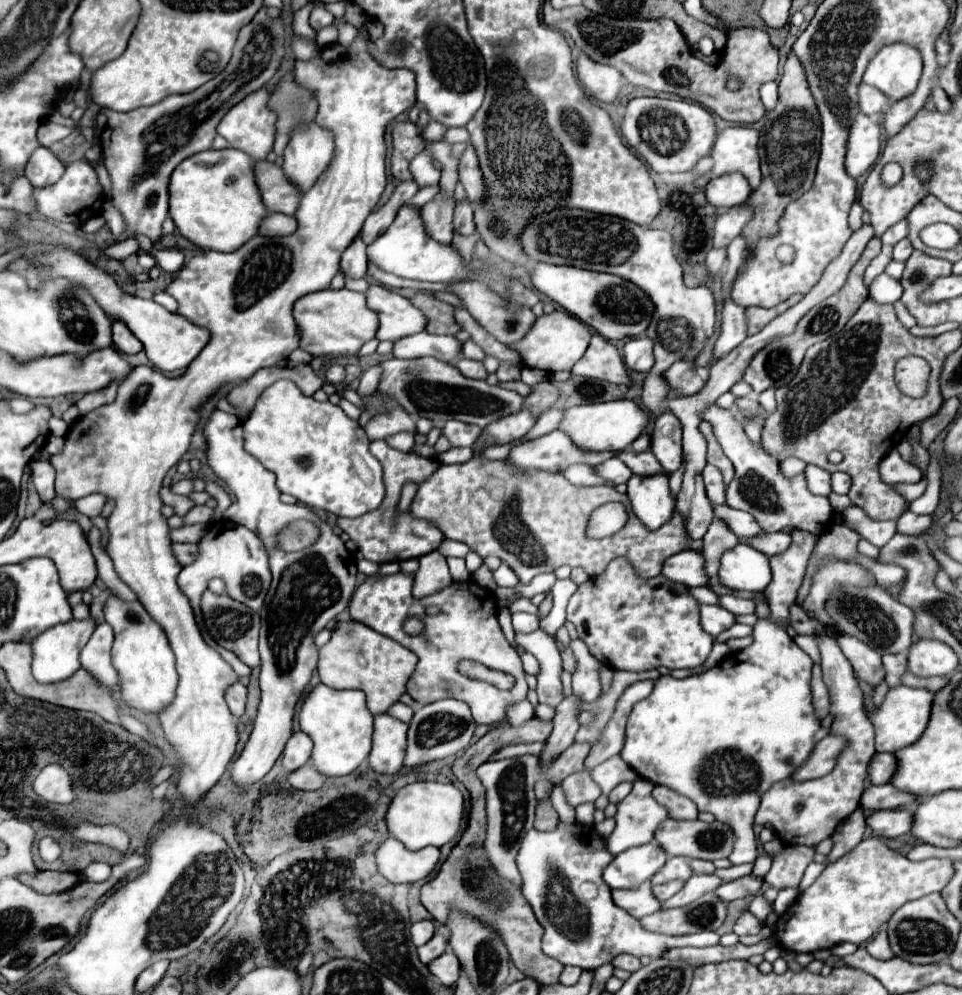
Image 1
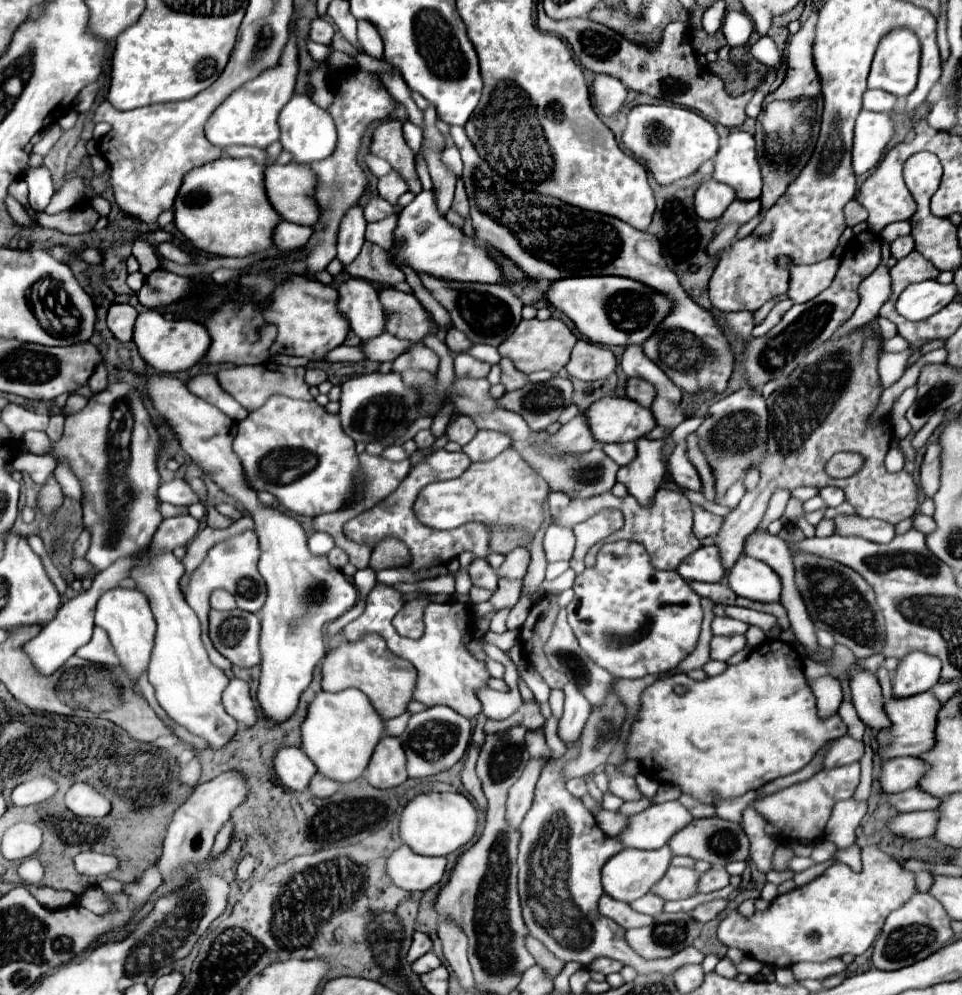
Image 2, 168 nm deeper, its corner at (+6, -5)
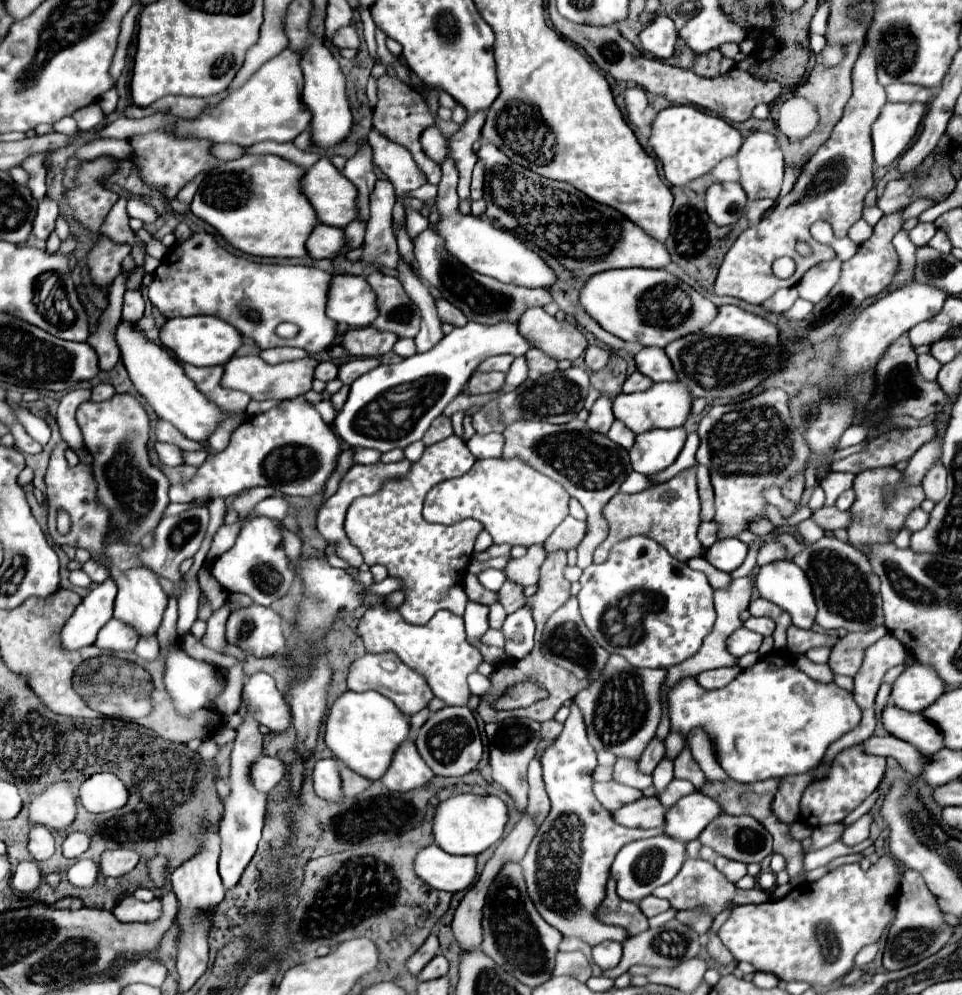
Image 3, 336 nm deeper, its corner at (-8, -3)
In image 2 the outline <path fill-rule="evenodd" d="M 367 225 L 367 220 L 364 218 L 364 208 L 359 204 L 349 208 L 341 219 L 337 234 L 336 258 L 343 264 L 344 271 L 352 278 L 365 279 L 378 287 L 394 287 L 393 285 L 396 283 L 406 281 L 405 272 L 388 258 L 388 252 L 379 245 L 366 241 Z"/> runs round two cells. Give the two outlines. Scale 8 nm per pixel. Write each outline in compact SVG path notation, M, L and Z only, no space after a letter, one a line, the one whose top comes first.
M359 204L349 208L341 219L337 234L336 258L343 266L350 265L356 259L366 241L367 220L364 208Z
M365 241L359 255L353 263L344 266L344 271L352 278L365 279L378 287L394 287L406 281L405 272L388 258L388 252L371 241Z

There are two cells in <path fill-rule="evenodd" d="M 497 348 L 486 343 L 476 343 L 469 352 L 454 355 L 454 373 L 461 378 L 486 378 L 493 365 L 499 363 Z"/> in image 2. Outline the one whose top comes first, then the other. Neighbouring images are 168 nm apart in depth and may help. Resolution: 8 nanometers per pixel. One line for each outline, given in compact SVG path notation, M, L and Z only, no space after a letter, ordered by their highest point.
M486 343L473 344L473 347L469 348L469 355L479 359L479 361L489 363L491 366L498 364L502 358L499 356L497 348Z
M469 352L454 355L454 373L457 377L486 378L491 367L489 363L469 355Z

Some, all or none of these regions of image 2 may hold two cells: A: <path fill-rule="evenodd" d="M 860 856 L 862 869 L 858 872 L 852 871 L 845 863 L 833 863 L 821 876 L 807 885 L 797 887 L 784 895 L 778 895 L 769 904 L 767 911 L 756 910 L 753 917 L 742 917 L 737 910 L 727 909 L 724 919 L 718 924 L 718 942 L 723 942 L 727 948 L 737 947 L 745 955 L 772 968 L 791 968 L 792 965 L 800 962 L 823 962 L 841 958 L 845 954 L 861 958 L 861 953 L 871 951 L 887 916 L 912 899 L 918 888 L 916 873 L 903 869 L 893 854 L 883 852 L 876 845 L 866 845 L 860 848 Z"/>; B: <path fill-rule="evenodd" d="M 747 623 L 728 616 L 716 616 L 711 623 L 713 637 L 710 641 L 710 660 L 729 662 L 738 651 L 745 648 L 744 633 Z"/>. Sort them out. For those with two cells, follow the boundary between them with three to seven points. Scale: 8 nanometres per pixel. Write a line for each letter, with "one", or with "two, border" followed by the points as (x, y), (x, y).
A: one
B: two, border (743, 634), (728, 635), (713, 636)

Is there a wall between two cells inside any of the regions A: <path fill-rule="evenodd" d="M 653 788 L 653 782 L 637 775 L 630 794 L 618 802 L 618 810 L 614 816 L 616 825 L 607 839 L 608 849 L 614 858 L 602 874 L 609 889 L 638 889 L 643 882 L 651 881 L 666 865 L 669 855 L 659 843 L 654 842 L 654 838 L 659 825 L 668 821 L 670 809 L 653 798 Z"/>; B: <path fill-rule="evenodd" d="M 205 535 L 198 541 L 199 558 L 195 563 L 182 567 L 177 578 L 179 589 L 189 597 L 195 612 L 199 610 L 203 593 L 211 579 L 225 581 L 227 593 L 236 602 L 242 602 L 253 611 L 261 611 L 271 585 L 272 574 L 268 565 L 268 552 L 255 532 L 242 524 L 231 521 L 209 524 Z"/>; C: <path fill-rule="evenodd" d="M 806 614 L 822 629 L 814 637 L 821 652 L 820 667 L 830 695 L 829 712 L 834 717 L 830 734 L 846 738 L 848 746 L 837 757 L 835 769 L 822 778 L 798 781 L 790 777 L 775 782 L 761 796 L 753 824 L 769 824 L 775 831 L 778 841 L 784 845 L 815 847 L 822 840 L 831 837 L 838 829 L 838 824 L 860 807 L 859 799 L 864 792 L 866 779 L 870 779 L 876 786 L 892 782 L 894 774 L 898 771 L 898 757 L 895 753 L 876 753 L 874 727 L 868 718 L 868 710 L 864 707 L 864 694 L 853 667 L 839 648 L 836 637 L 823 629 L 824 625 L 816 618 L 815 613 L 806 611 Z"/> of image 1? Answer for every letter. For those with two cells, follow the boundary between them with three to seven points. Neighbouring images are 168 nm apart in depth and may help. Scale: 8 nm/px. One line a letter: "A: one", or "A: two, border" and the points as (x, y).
A: two, border (653, 841), (634, 845), (614, 855)
B: one
C: two, border (876, 753), (869, 761), (867, 769), (868, 778)

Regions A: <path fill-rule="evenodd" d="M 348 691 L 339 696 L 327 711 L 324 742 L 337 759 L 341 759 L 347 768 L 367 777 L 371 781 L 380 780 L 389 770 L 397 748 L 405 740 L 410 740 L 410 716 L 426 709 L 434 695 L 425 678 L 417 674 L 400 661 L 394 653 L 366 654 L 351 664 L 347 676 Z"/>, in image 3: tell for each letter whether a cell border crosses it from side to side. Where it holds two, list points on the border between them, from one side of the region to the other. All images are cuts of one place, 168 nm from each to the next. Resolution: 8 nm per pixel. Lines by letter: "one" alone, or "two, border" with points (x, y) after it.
A: two, border (348, 690), (374, 690), (379, 692), (409, 716)

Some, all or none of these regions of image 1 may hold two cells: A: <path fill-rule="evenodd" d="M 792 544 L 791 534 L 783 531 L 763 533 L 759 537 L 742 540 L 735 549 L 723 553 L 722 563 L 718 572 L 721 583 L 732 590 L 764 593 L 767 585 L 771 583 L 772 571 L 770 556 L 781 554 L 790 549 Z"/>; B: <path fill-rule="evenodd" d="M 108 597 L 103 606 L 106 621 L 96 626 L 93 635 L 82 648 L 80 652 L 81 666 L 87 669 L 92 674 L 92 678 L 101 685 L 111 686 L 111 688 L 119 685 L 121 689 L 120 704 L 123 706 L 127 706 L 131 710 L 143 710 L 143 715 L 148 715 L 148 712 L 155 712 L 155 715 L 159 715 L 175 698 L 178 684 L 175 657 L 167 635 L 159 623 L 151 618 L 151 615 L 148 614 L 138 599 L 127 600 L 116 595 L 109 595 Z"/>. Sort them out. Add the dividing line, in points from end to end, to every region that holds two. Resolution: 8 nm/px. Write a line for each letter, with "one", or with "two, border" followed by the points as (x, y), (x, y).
A: two, border (742, 540), (756, 548), (769, 557)
B: two, border (107, 621), (113, 632), (111, 663), (116, 669), (119, 684)

